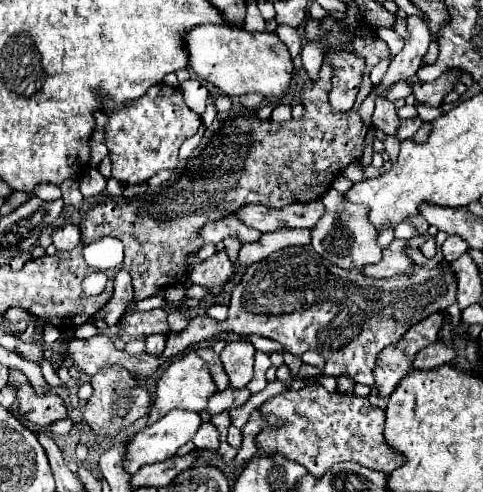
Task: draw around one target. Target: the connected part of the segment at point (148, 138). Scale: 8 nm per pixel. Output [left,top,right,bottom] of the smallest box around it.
[101,83,201,185]

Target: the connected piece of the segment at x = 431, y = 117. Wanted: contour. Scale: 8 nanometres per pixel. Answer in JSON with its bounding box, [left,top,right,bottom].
[415,101,441,121]

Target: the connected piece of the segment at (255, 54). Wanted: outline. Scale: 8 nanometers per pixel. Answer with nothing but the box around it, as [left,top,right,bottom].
[183,25,293,99]

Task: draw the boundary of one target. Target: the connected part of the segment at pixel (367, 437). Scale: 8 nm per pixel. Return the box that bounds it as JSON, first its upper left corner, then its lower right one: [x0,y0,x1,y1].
[255,383,403,475]

